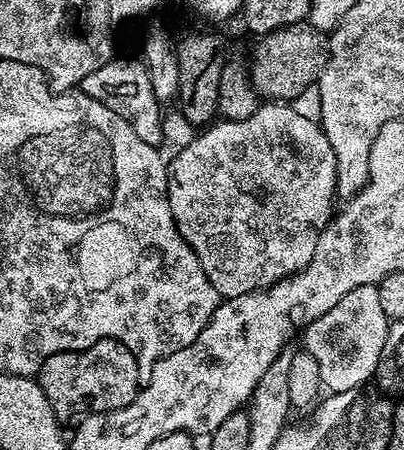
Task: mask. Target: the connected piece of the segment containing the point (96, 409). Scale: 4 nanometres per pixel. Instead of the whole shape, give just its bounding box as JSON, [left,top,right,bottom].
[38,338,142,420]

